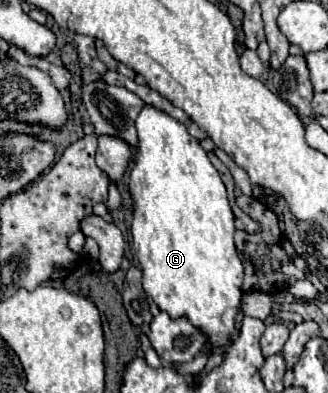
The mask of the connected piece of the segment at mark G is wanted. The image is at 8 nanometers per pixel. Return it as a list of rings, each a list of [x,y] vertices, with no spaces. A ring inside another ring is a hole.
[[[144,104],[136,118],[136,130],[138,144],[134,146],[134,168],[128,188],[134,200],[132,246],[144,272],[144,292],[172,318],[186,316],[208,336],[208,346],[220,348],[228,344],[228,334],[234,330],[244,276],[244,266],[234,246],[234,214],[226,196],[226,186],[200,146],[200,140],[190,136],[186,126],[164,110]]]

